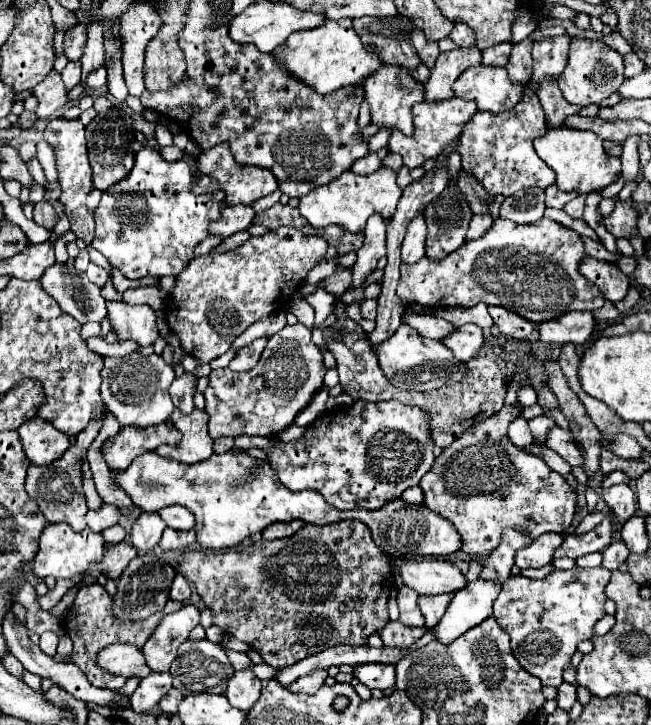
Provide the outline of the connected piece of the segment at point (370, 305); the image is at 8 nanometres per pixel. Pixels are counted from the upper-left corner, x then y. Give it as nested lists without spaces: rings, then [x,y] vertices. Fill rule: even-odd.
[[[362,300],[360,302],[360,314],[362,318],[366,320],[376,320],[376,308],[378,308],[378,302],[376,300]]]

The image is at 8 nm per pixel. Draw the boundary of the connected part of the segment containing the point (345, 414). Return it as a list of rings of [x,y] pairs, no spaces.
[[[396,400],[354,402],[352,406],[342,406],[332,412],[326,412],[306,428],[306,434],[298,442],[278,442],[270,448],[270,438],[238,436],[234,438],[234,444],[242,450],[264,448],[268,452],[268,462],[274,470],[278,470],[278,478],[286,488],[296,492],[316,490],[326,498],[328,504],[332,504],[338,510],[378,510],[394,498],[400,498],[400,494],[406,488],[416,486],[434,464],[434,440],[430,438],[428,414],[418,406],[406,406]]]

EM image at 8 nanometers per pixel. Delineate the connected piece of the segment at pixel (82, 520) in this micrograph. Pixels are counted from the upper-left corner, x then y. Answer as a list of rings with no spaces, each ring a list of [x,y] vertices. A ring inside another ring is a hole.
[[[92,420],[88,428],[78,434],[78,438],[72,438],[72,446],[66,450],[66,454],[52,464],[46,466],[30,466],[28,468],[28,478],[26,478],[26,492],[38,502],[44,518],[48,522],[66,522],[72,526],[72,530],[80,532],[86,528],[86,500],[82,494],[82,458],[86,456],[88,446],[96,438],[102,422]]]

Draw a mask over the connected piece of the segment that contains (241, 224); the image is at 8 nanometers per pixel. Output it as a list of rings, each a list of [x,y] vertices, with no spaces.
[[[224,206],[220,222],[210,224],[210,234],[232,236],[238,230],[244,230],[252,224],[256,212],[252,206]]]

